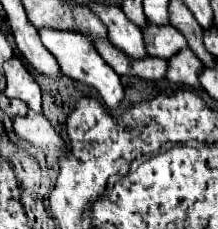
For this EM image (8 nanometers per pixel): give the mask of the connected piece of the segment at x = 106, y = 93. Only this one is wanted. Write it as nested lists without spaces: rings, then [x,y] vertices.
[[[42,28],[38,30],[42,44],[54,54],[54,58],[58,60],[58,64],[62,66],[62,72],[86,86],[92,86],[100,92],[104,104],[114,110],[118,108],[118,104],[124,98],[124,90],[120,84],[120,76],[102,60],[102,56],[96,52],[96,48],[92,46],[92,42],[88,38],[82,38],[82,34],[78,34],[78,30],[54,30],[54,28]]]

